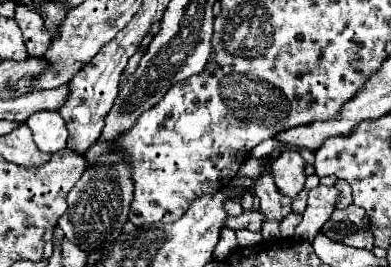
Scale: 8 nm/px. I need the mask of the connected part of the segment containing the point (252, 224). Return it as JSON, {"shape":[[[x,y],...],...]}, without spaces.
{"shape":[[[243,209],[243,213],[239,217],[229,217],[227,219],[227,227],[231,229],[251,229],[251,231],[259,231],[261,229],[261,211],[259,209]]]}

